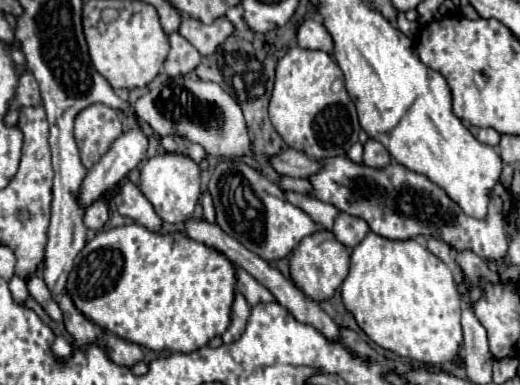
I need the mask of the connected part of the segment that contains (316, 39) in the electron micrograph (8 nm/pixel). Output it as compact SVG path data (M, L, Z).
M306 20L298 26L298 46L310 48L310 50L324 50L332 54L332 38L326 32L326 28L316 20Z

